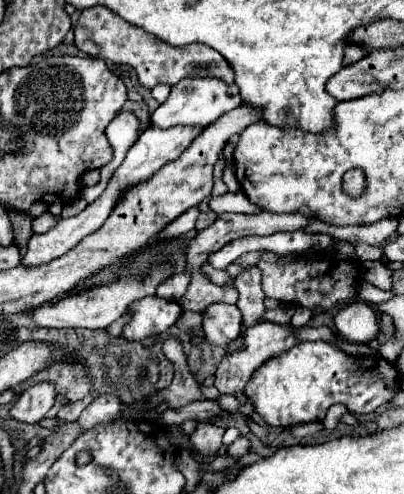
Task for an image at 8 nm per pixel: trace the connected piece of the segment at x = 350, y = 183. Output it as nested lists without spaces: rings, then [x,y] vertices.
[[[354,168],[345,173],[345,190],[351,196],[359,196],[365,190],[365,174],[361,168]]]

